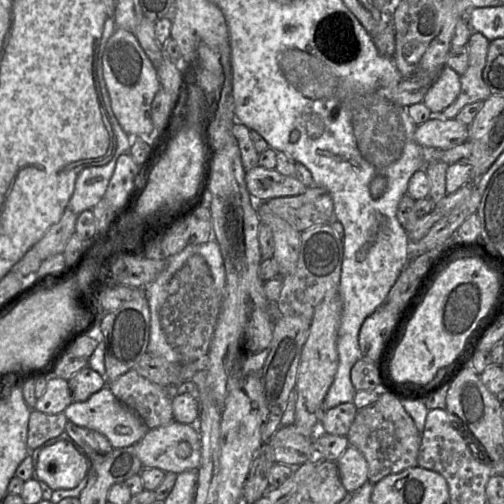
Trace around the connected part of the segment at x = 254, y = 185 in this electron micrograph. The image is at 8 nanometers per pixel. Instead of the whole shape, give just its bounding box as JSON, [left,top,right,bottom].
[245,166,308,202]

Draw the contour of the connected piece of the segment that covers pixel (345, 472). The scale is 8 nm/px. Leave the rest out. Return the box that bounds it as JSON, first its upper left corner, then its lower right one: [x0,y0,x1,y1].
[336,446,368,493]

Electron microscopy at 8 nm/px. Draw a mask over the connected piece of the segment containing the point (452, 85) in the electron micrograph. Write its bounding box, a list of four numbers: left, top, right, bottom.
[422,66,460,113]

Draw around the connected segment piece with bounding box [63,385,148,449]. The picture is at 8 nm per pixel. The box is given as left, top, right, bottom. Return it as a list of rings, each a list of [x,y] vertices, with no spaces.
[[[106,385],[84,402],[72,402],[63,413],[68,420],[80,427],[89,428],[103,434],[114,449],[137,444],[148,431],[141,418],[122,404]]]

